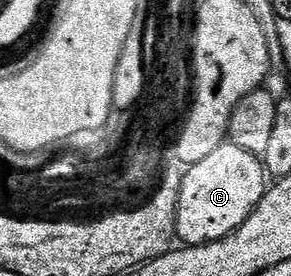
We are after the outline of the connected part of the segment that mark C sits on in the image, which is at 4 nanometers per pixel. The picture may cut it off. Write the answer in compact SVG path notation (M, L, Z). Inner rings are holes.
M232 144L215 148L215 152L211 152L211 156L199 160L199 164L188 167L181 175L176 237L180 241L182 238L182 243L185 246L205 246L208 242L214 242L225 238L228 234L234 234L245 223L247 216L251 216L251 212L265 195L266 189L267 175L262 159L258 155L243 152L243 148Z

